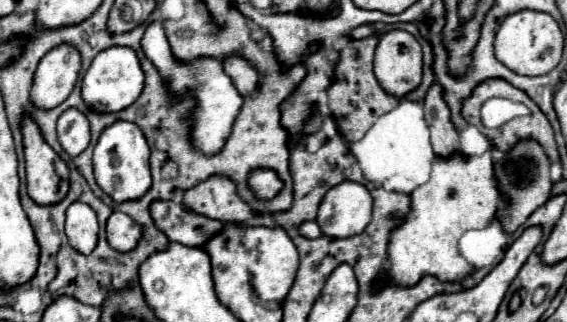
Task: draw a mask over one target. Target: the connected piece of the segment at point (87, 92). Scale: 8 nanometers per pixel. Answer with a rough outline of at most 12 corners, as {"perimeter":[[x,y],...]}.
{"perimeter":[[109,47],[81,85],[89,107],[121,111],[141,95],[133,49]]}

